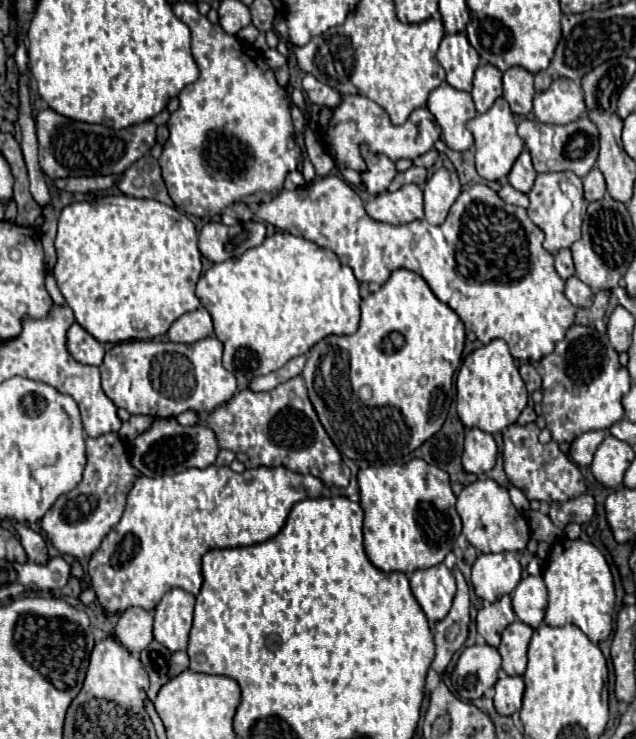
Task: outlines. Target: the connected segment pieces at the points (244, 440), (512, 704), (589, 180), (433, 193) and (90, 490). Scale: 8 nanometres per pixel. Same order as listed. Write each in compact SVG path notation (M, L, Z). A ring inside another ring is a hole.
M302 376L282 382L268 392L254 392L250 388L240 390L224 406L210 412L206 426L214 430L220 448L244 452L250 458L250 466L284 466L298 474L322 478L326 488L348 486L350 468L342 462L338 448L322 428L316 410L308 400Z
M500 674L494 686L494 706L496 712L502 716L510 716L522 708L522 694L524 694L524 680L520 676Z
M592 168L584 178L584 198L588 202L594 202L594 200L600 200L604 194L606 194L606 182L604 182L604 176L598 168Z
M440 168L424 186L424 214L430 224L442 224L448 216L450 206L460 196L458 174L446 168Z
M116 432L98 438L86 438L86 456L88 464L82 482L74 490L62 494L40 522L52 546L56 546L62 554L74 556L76 560L88 560L90 554L98 550L102 538L122 518L126 496L134 480L142 476L138 470L134 470L128 448Z

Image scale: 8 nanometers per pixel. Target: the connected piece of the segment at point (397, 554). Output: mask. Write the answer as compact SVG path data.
M414 458L404 466L386 464L378 468L366 468L358 472L358 486L360 506L364 510L364 548L370 562L378 570L404 572L410 576L416 570L442 564L444 558L454 550L454 540L458 540L462 532L462 520L456 512L456 496L450 488L448 474L442 468L430 466L420 458Z

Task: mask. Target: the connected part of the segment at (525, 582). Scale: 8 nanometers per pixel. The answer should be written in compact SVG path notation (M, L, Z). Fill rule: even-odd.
M526 576L512 592L512 606L524 624L538 628L546 614L546 584L540 576Z

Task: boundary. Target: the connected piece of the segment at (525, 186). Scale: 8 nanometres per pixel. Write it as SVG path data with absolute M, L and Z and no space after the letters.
M524 150L518 160L514 162L510 174L508 174L508 182L520 190L520 192L530 192L532 186L534 186L534 180L536 180L536 170L532 166L532 160L530 160L530 152Z

